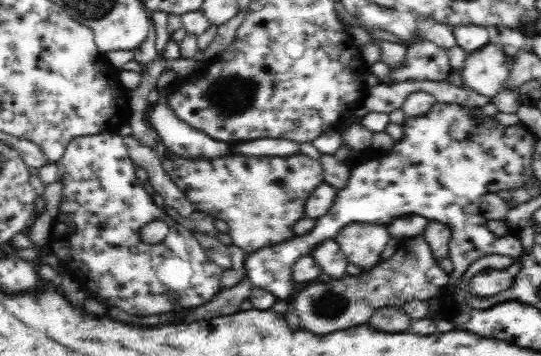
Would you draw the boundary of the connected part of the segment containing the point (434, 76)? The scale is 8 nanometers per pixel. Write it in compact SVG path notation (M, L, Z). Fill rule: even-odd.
M415 42L409 48L407 64L393 70L391 80L403 82L403 80L433 80L433 82L447 82L447 78L453 74L453 68L449 64L449 52L435 46L433 42Z

